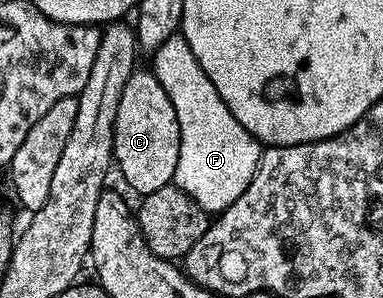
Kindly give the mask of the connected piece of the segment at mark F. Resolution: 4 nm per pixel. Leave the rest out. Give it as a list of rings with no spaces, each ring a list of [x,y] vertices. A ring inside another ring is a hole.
[[[181,33],[168,37],[168,41],[152,53],[152,59],[152,72],[168,93],[180,123],[180,155],[173,186],[188,193],[188,197],[208,213],[224,212],[248,189],[262,160],[263,144],[232,117],[228,105],[224,105],[220,93],[216,93],[216,85],[212,85],[208,73],[200,69],[192,45],[188,45]]]

